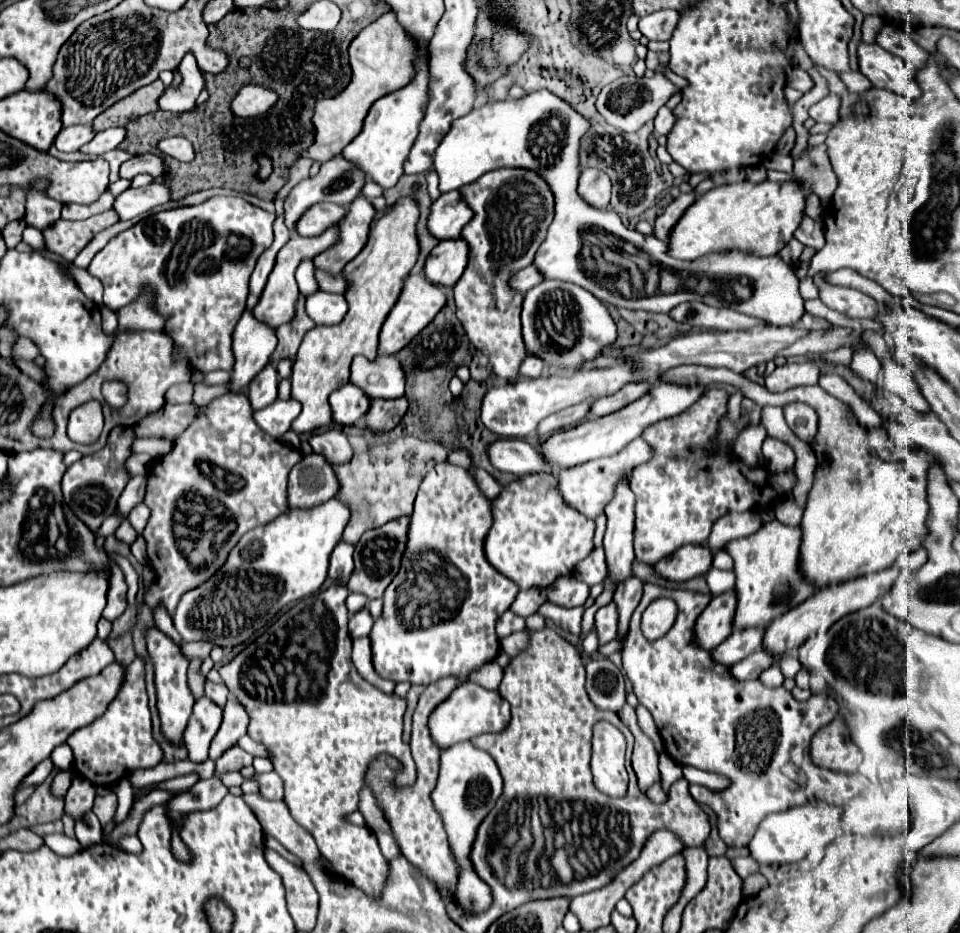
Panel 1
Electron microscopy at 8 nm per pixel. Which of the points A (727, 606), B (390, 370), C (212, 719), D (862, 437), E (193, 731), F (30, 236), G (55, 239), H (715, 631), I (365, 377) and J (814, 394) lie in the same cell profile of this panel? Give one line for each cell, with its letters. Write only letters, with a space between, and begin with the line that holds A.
A H
B I
C E
D J
F
G

